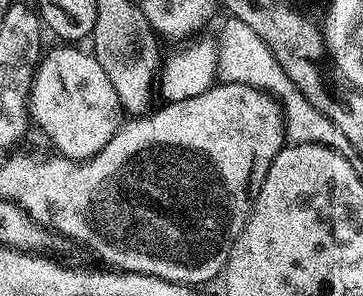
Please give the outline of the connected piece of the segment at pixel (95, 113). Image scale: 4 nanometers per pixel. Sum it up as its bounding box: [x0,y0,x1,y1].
[28,46,122,162]

